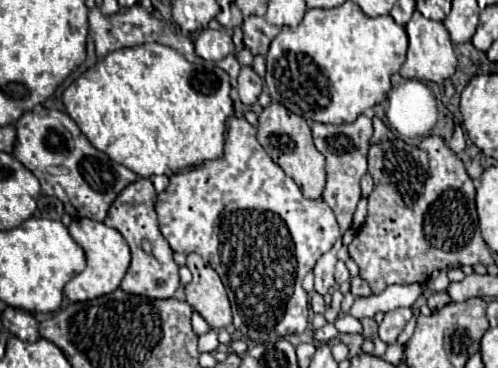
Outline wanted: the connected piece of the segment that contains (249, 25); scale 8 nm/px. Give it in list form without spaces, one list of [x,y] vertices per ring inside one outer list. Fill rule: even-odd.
[[[243,16],[241,29],[243,31],[243,42],[245,46],[251,48],[253,54],[265,54],[269,42],[275,38],[275,34],[279,34],[283,26],[273,26],[265,20],[263,16]]]

